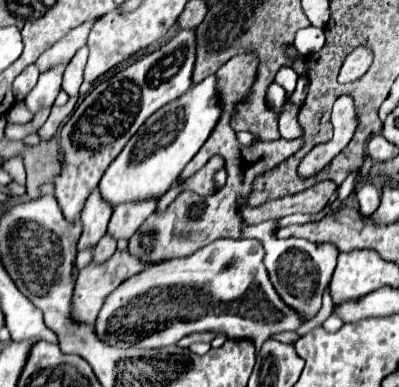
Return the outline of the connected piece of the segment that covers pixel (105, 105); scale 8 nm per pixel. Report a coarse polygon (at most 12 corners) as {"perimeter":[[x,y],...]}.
{"perimeter":[[195,30],[99,82],[61,128],[55,198],[79,218],[105,168],[189,90]]}

